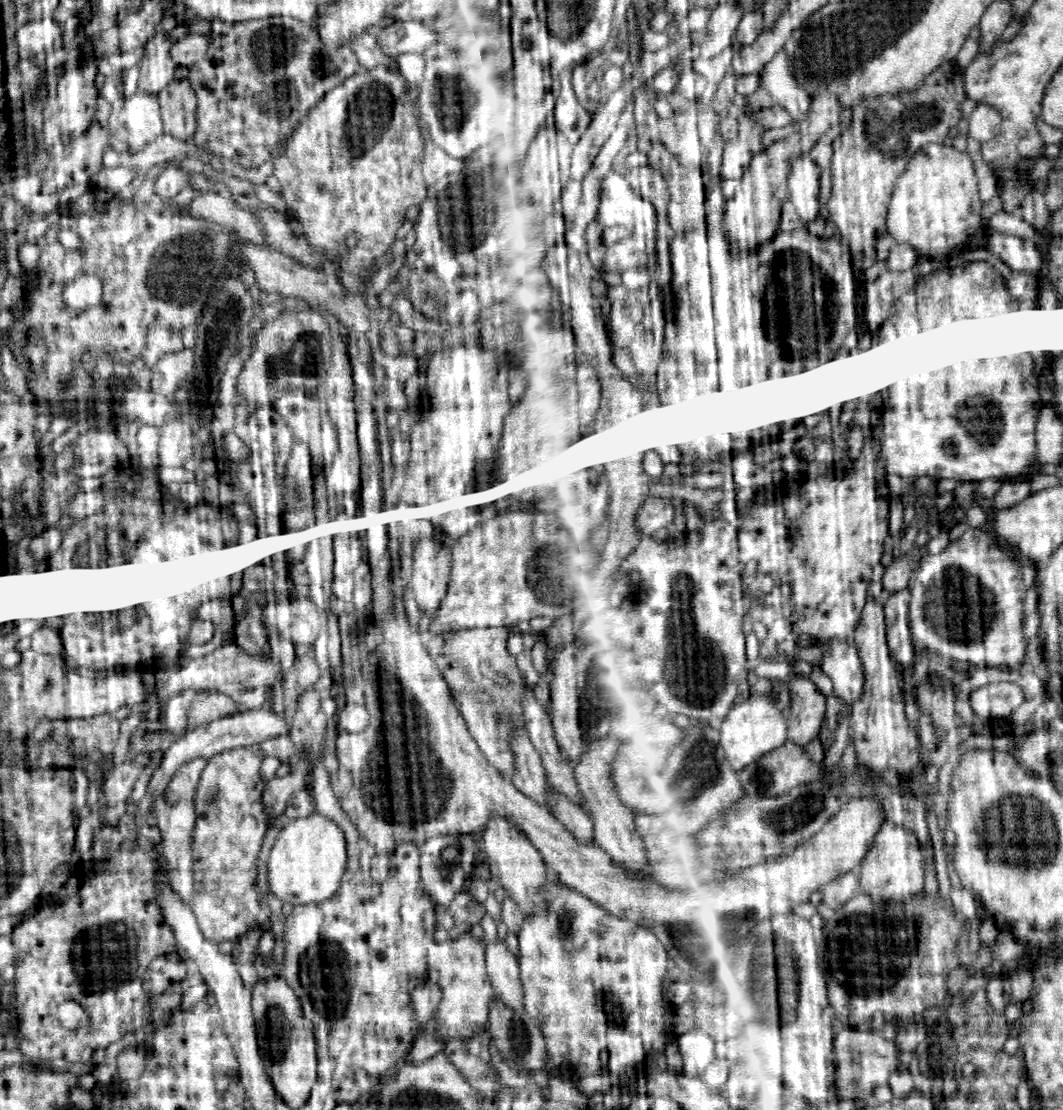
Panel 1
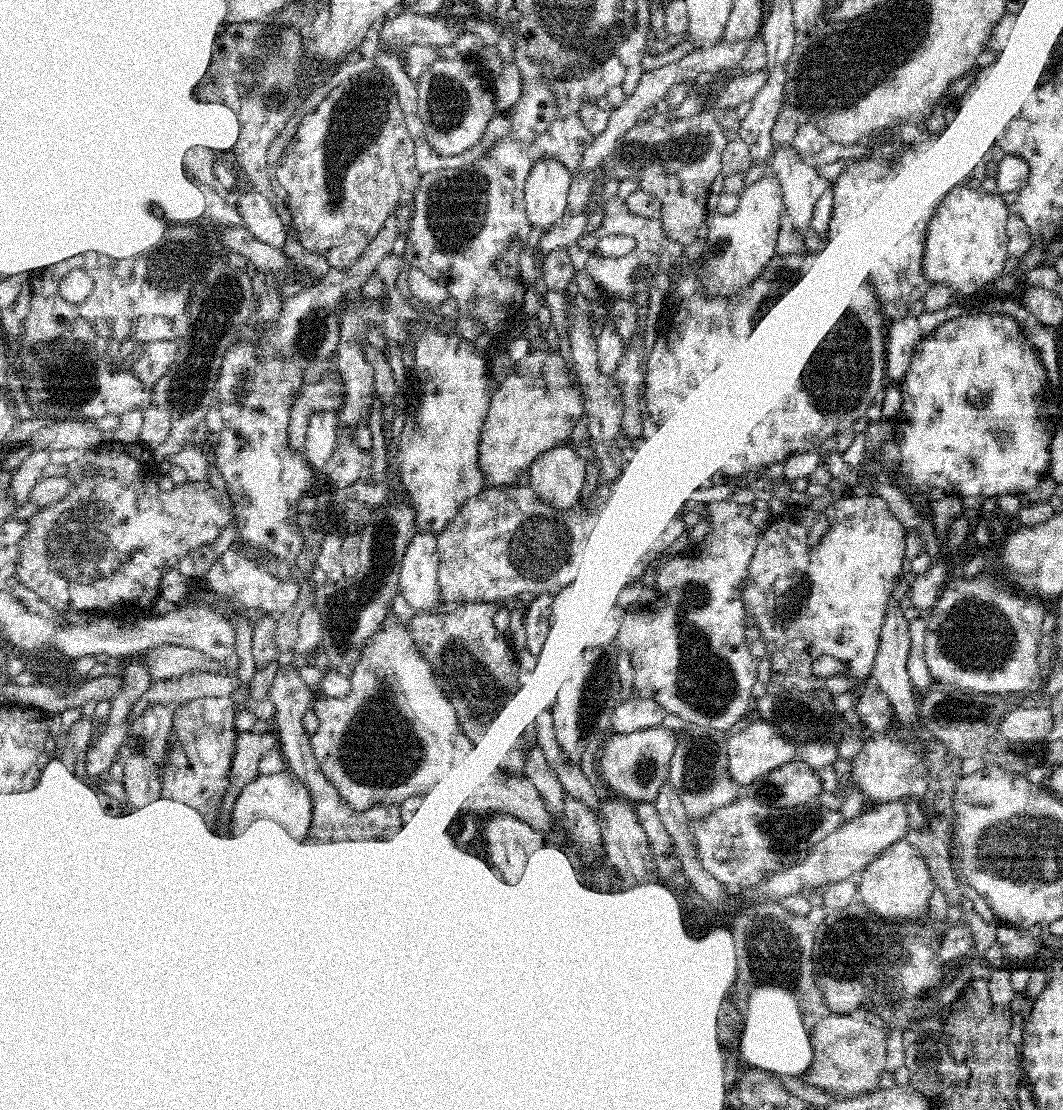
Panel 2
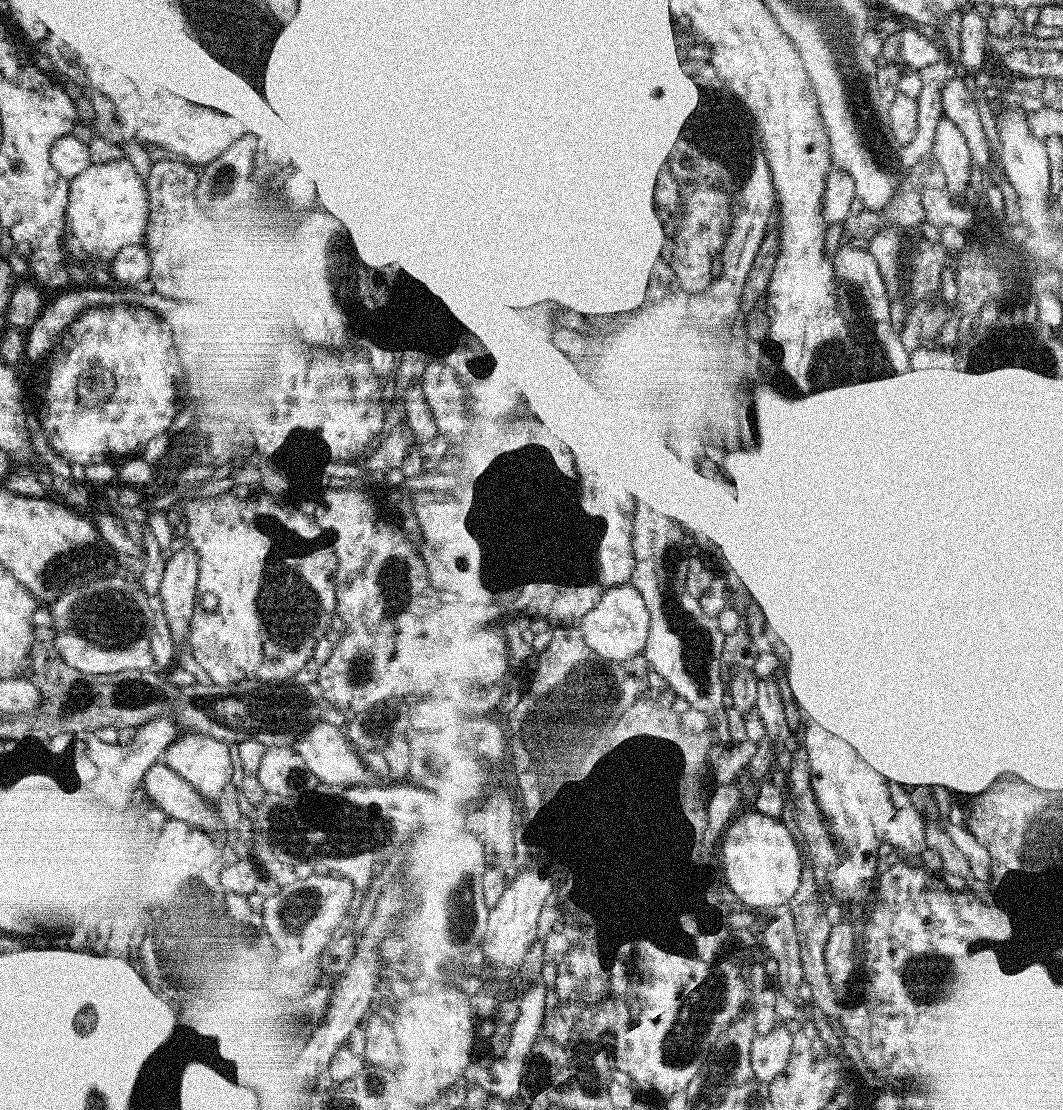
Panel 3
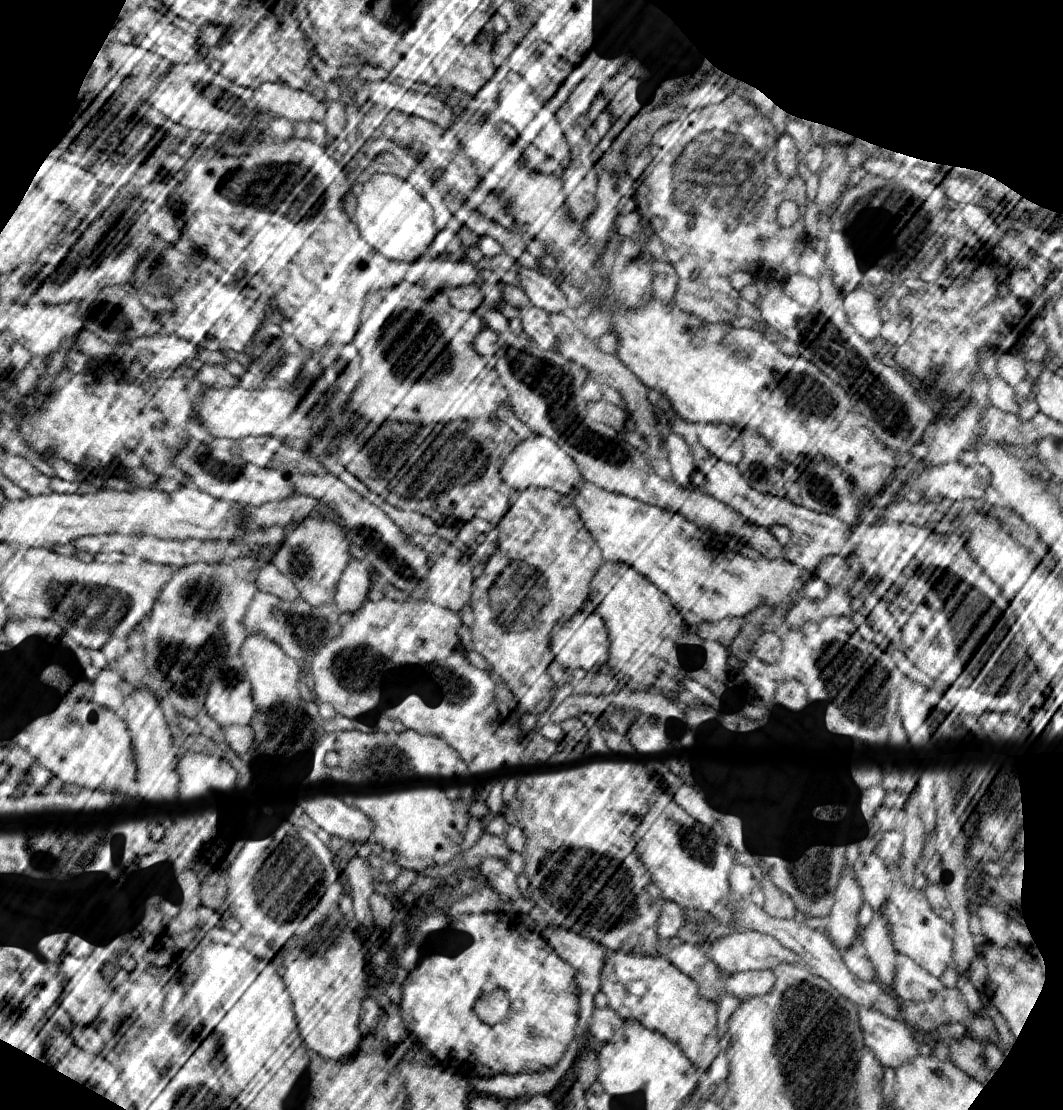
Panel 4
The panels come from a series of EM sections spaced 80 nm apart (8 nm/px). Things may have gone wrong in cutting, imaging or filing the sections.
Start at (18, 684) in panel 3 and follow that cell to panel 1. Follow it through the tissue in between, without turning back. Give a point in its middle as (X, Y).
(998, 702)

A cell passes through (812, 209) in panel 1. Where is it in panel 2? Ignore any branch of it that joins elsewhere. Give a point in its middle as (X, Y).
(802, 187)

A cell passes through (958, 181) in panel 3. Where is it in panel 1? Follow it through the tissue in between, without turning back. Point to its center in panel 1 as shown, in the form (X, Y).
(140, 121)

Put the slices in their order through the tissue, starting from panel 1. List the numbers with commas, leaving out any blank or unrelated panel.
1, 2, 4, 3

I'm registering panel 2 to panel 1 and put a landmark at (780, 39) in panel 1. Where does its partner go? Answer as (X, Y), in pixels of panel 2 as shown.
(785, 62)

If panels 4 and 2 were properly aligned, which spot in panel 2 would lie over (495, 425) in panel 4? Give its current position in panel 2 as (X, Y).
(411, 645)

